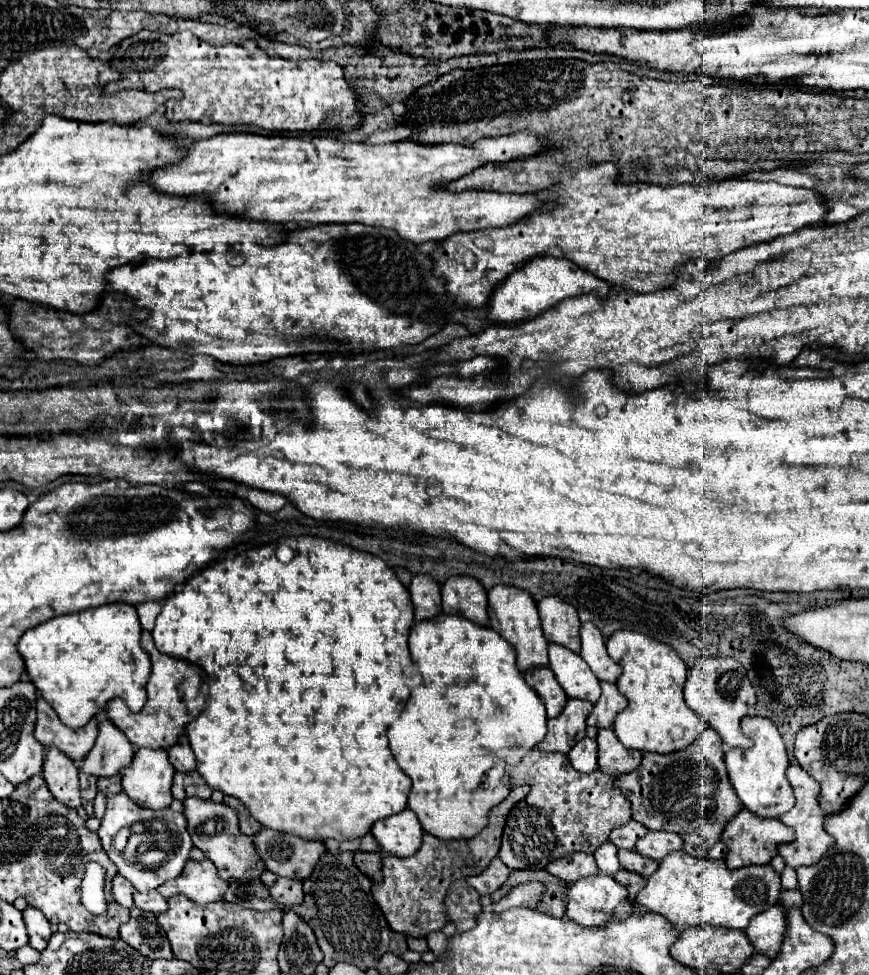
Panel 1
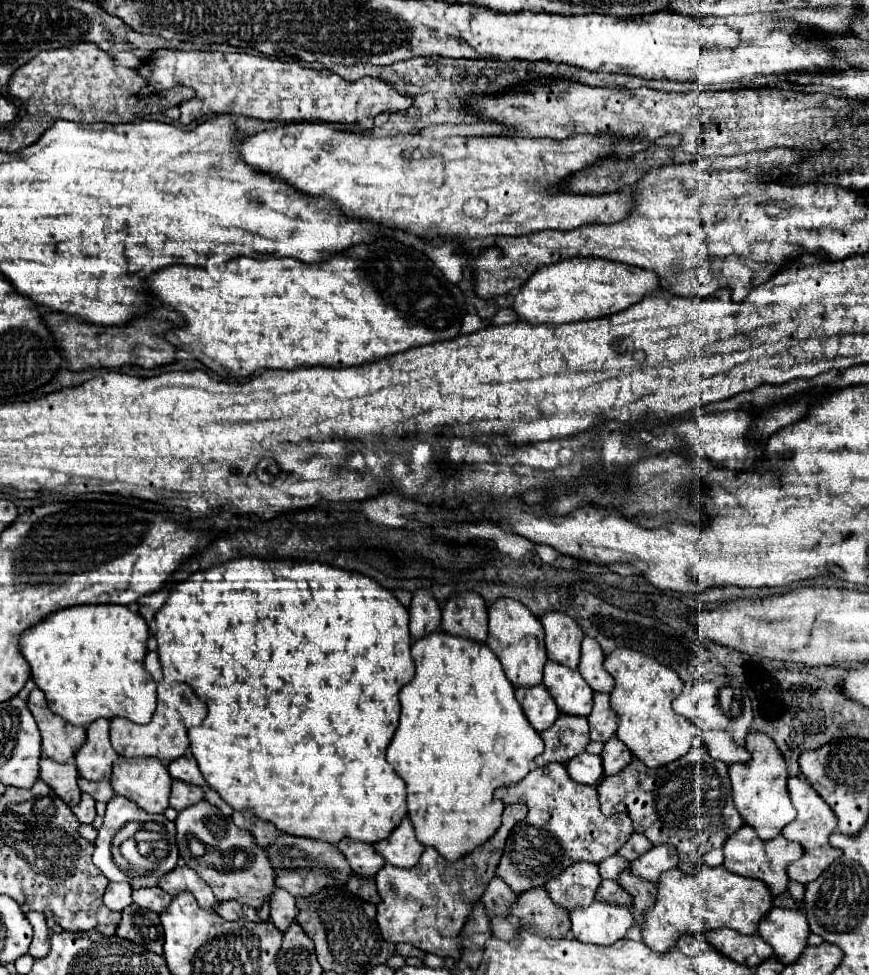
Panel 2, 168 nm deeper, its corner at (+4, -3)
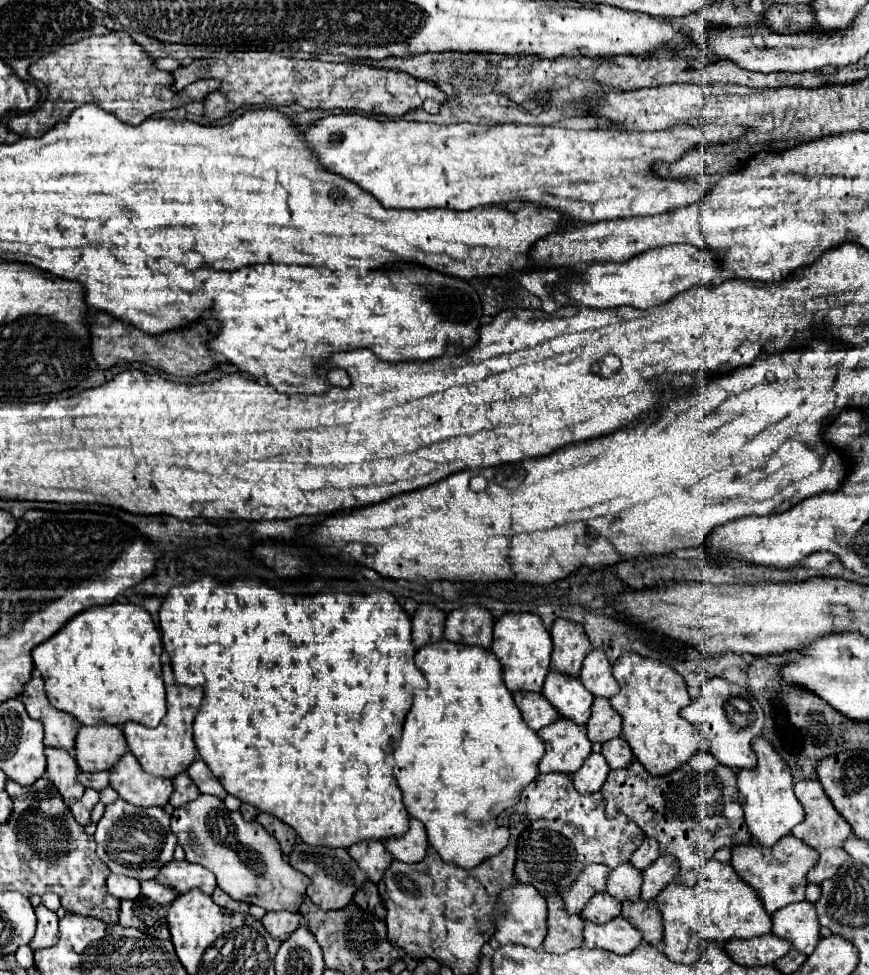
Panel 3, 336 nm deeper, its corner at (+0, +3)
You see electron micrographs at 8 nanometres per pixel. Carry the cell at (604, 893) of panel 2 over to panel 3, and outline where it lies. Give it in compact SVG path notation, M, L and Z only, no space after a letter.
M598 893L592 897L592 901L588 901L580 917L584 921L604 923L604 921L610 921L612 917L618 917L620 913L622 913L622 905L610 893Z

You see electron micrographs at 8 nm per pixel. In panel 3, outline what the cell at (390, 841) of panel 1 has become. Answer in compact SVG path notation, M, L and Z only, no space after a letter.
M412 819L410 829L400 835L400 837L390 837L384 841L384 847L388 853L404 863L418 863L424 859L426 849L428 849L428 839L426 839L426 829L420 825L420 821Z

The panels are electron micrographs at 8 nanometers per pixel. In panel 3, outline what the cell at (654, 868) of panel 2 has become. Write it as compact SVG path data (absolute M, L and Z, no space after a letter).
M658 857L648 869L644 869L642 897L644 901L652 901L666 885L670 885L678 875L678 863L674 857Z

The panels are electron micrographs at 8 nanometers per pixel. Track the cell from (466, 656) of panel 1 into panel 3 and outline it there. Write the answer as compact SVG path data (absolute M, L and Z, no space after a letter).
M442 639L416 653L416 667L428 681L428 689L416 691L412 709L406 715L402 741L396 751L386 755L386 763L402 791L408 817L424 823L430 845L448 863L470 869L506 847L508 831L500 829L496 819L504 809L520 801L522 789L538 775L538 761L544 755L544 745L536 731L528 729L524 723L512 693L500 677L502 667L490 649Z

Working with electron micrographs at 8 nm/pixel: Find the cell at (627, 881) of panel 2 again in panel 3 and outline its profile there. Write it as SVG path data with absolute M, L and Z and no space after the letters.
M638 899L636 903L624 903L622 905L622 915L636 925L636 929L642 933L642 941L648 945L658 947L662 943L662 917L656 907L656 901L642 901Z

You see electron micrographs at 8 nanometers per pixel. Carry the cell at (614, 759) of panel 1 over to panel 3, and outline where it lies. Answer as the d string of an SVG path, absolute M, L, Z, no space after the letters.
M616 737L608 743L604 743L602 745L602 755L606 757L610 769L626 769L634 761L632 749L628 747L628 743L622 737Z

